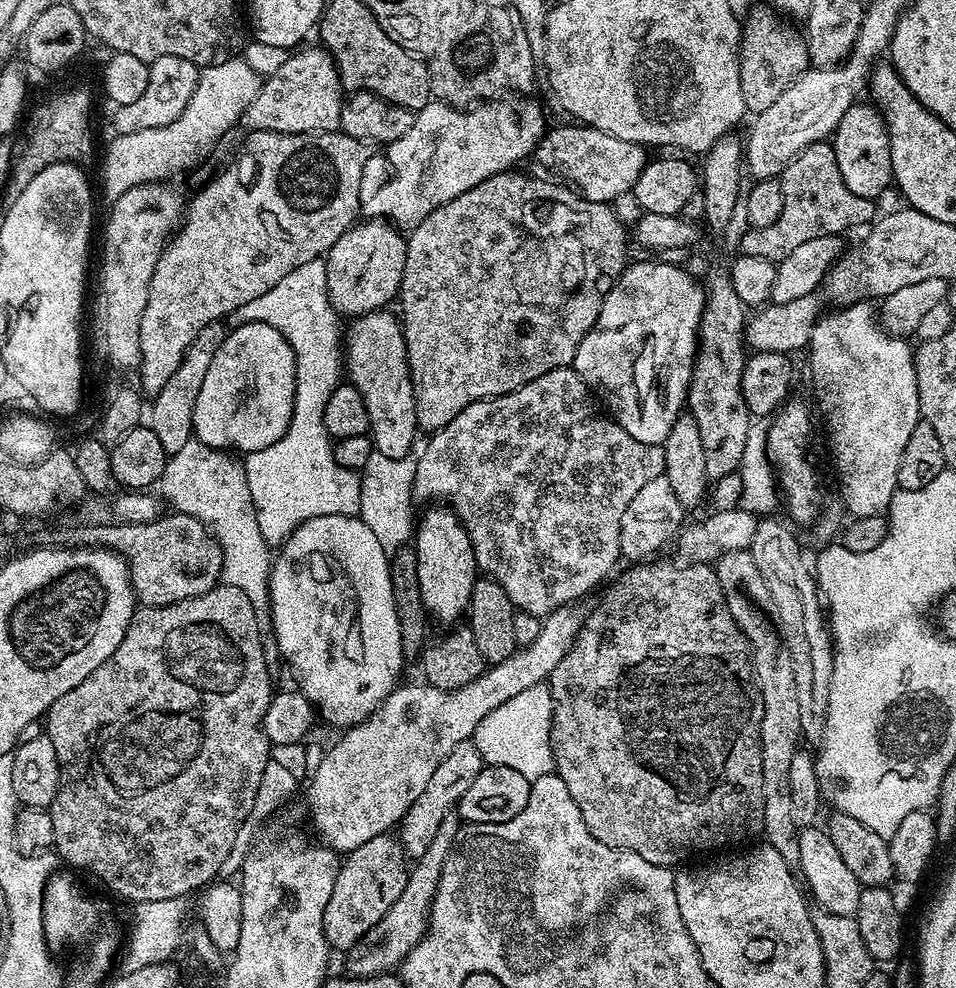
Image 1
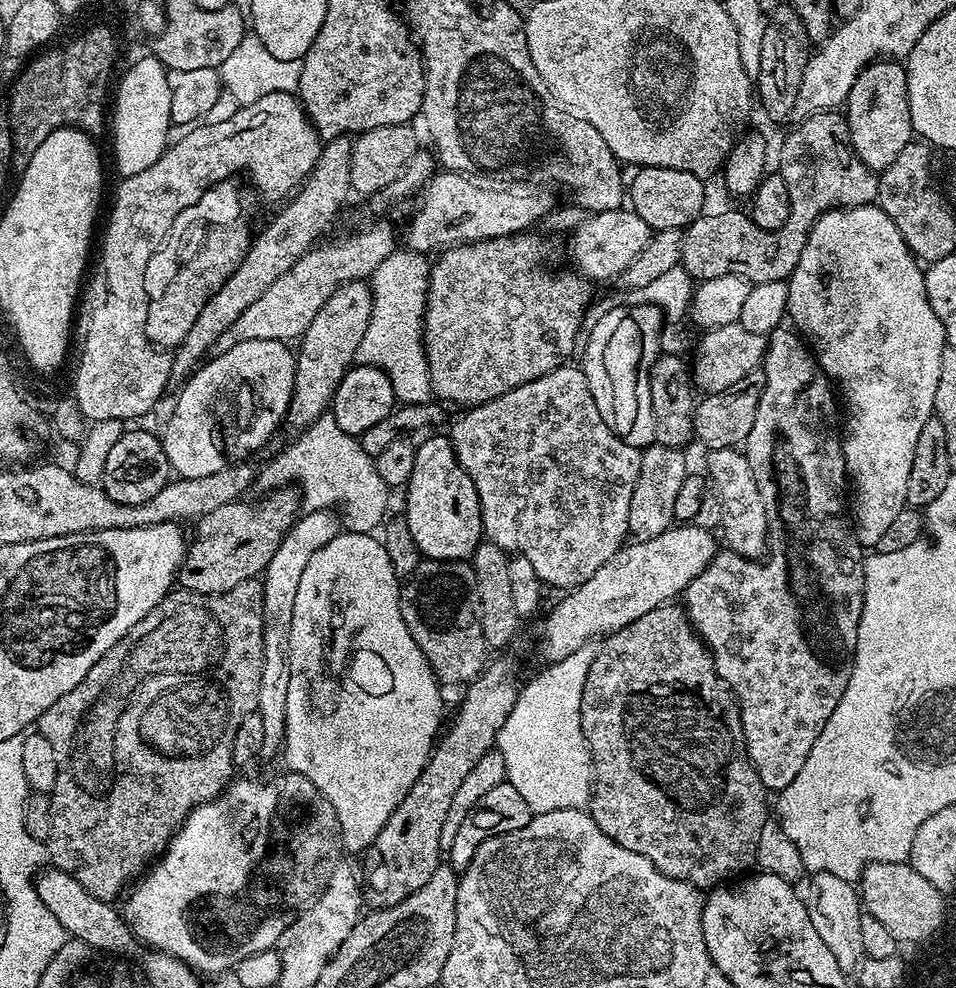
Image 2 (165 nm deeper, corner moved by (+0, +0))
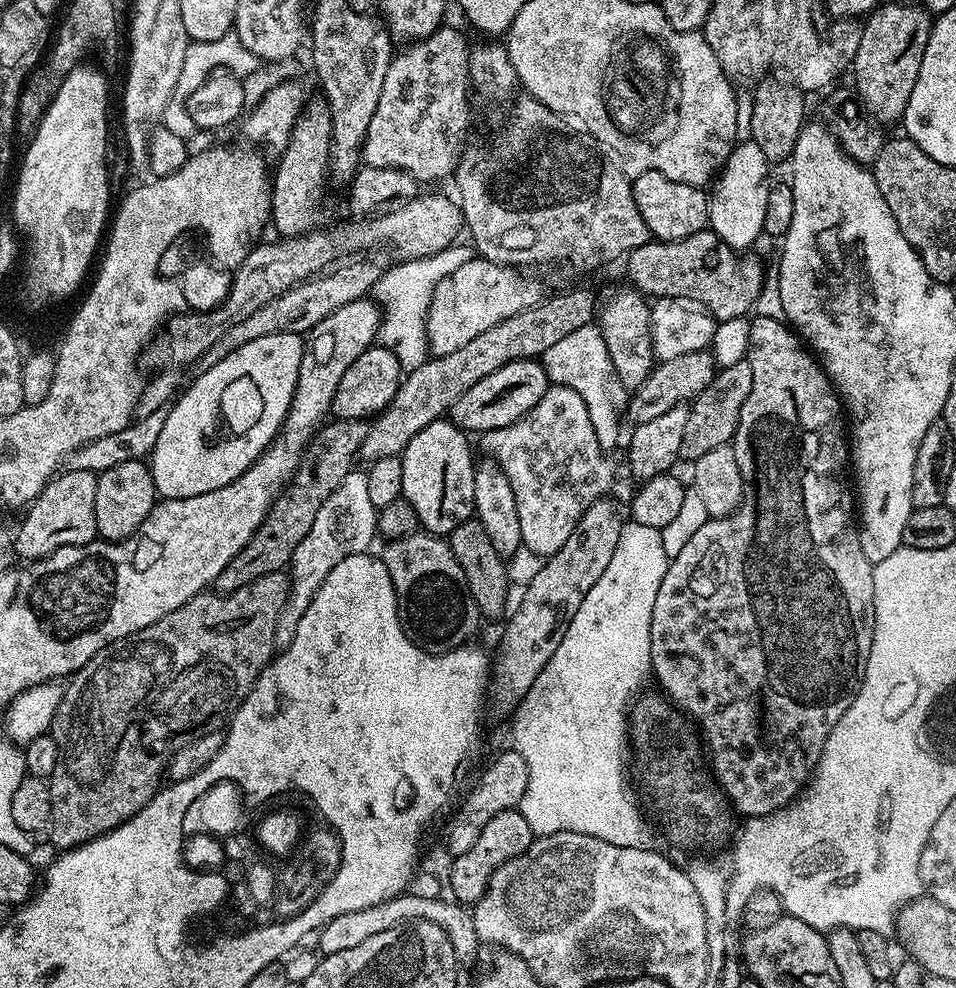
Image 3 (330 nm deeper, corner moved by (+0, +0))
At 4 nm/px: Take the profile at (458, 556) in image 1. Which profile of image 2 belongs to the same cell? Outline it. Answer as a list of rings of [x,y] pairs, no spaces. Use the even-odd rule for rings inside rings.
[[[447,435],[432,436],[429,440],[416,444],[414,470],[410,474],[406,485],[408,492],[408,513],[406,519],[410,526],[410,534],[414,534],[414,542],[418,546],[421,557],[429,560],[463,560],[467,561],[474,554],[474,550],[482,542],[484,523],[478,490],[466,474],[466,470],[458,462],[454,454],[454,446]]]

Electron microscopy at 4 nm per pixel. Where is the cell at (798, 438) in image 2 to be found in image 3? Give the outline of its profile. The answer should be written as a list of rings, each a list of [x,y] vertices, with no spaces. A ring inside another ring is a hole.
[[[755,316],[748,320],[750,332],[746,357],[750,362],[750,374],[754,374],[754,382],[750,382],[750,394],[746,394],[746,402],[742,402],[742,414],[738,414],[738,426],[730,445],[738,458],[738,470],[744,479],[744,496],[729,516],[705,519],[705,524],[698,525],[689,534],[688,541],[674,552],[668,561],[666,578],[662,578],[662,586],[658,586],[658,598],[654,598],[654,614],[650,618],[651,675],[654,680],[656,676],[660,683],[659,691],[685,717],[691,718],[702,733],[707,751],[708,748],[712,751],[710,768],[714,779],[727,796],[729,805],[739,815],[741,812],[744,818],[769,816],[779,808],[786,807],[804,791],[811,780],[830,730],[838,726],[838,718],[846,714],[864,681],[872,645],[874,610],[874,566],[866,554],[862,554],[858,524],[854,519],[854,492],[850,487],[850,444],[846,439],[842,401],[836,395],[832,381],[825,374],[819,359],[783,319]]]

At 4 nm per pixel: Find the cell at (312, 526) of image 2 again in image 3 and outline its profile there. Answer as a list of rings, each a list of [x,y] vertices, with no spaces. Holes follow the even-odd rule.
[[[353,470],[342,478],[338,490],[322,502],[322,510],[318,510],[318,518],[314,518],[314,526],[310,526],[310,534],[298,542],[298,550],[294,550],[290,565],[290,583],[288,597],[280,611],[276,627],[276,648],[283,650],[290,646],[294,638],[294,630],[298,630],[298,622],[302,622],[302,614],[310,610],[310,602],[314,602],[314,594],[326,582],[326,574],[342,562],[342,558],[359,556],[367,553],[372,539],[377,539],[376,513],[374,502],[370,502],[370,493],[366,491],[367,471]]]

